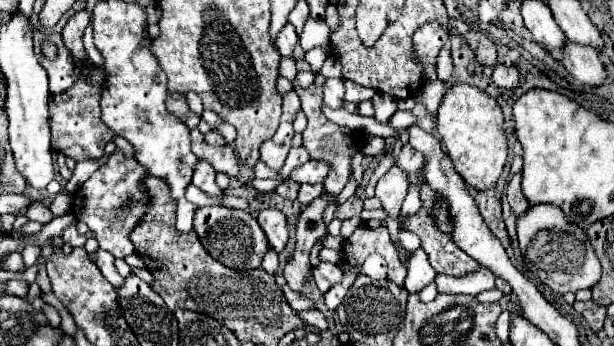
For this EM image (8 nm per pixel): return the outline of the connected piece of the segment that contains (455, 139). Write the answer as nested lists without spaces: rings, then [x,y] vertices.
[[[453,85],[437,111],[437,133],[447,147],[457,173],[469,187],[485,191],[497,183],[507,161],[507,139],[503,133],[503,113],[493,97],[471,85]]]

